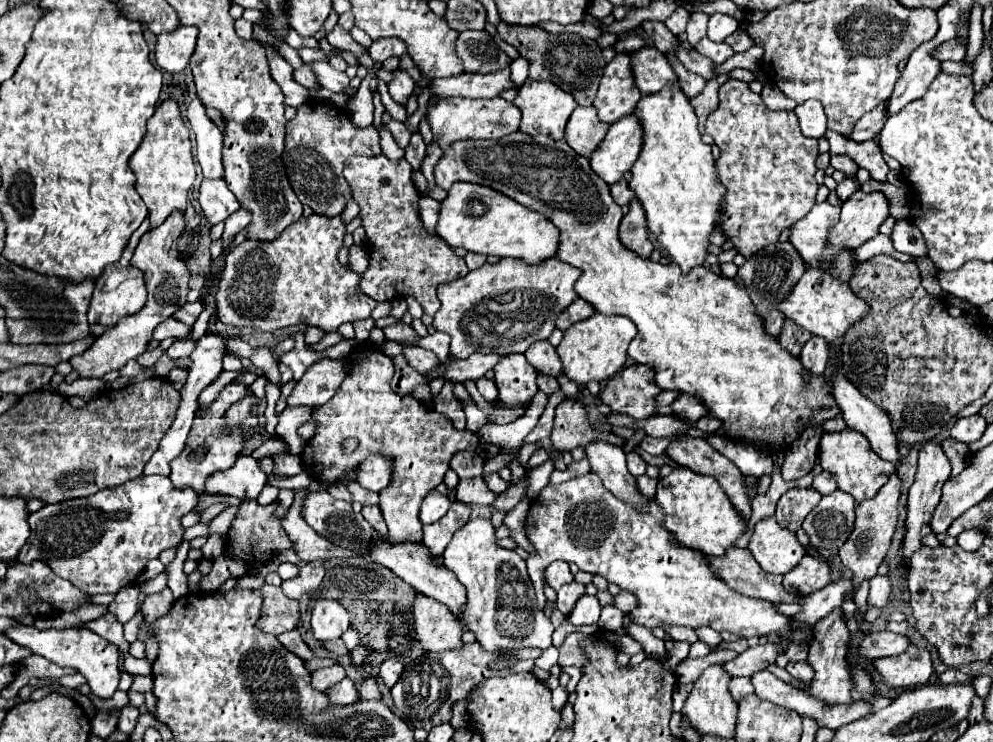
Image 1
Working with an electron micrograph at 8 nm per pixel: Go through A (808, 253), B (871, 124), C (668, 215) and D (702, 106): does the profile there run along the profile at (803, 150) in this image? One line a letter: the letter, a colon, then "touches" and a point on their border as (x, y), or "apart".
A: touches (802, 215)
B: apart
C: touches (721, 196)
D: touches (717, 97)

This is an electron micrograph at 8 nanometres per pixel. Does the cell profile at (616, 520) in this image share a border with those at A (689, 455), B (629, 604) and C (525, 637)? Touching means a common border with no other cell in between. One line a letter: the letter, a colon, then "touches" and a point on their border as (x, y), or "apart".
A: apart
B: touches (634, 596)
C: touches (532, 585)

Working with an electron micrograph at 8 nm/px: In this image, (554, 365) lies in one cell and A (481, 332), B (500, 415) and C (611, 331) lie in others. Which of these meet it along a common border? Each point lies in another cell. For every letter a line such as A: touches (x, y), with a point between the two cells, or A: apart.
A: touches (535, 342)
B: apart
C: touches (559, 359)

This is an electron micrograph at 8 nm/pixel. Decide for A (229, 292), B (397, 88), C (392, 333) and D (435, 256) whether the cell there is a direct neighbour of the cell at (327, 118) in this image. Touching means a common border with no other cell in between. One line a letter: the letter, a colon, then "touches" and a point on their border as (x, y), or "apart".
A: touches (326, 215)
B: apart
C: apart
D: touches (343, 168)

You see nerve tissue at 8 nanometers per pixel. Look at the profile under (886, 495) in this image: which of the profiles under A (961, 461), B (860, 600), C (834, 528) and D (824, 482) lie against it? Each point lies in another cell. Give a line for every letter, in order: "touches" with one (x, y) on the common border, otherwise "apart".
A: apart
B: touches (861, 582)
C: touches (851, 528)
D: apart

